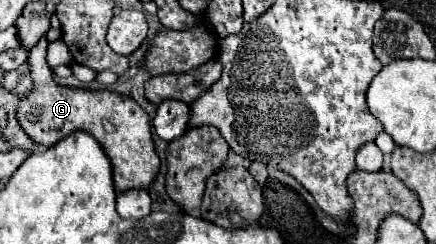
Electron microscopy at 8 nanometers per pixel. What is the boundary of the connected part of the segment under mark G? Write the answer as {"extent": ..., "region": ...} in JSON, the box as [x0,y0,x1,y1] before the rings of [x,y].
{"extent":[18,36,160,192],"region":[[[42,36],[40,42],[30,48],[28,62],[34,78],[34,90],[30,92],[30,98],[20,102],[18,108],[18,120],[22,128],[30,134],[30,138],[36,144],[44,146],[56,144],[74,130],[84,130],[92,134],[108,154],[114,170],[114,186],[118,192],[128,192],[134,188],[150,190],[160,170],[160,158],[154,150],[148,122],[150,116],[146,114],[146,110],[142,110],[134,98],[118,92],[58,86],[52,80],[52,70],[46,64],[46,48],[48,48],[46,36]]]}

